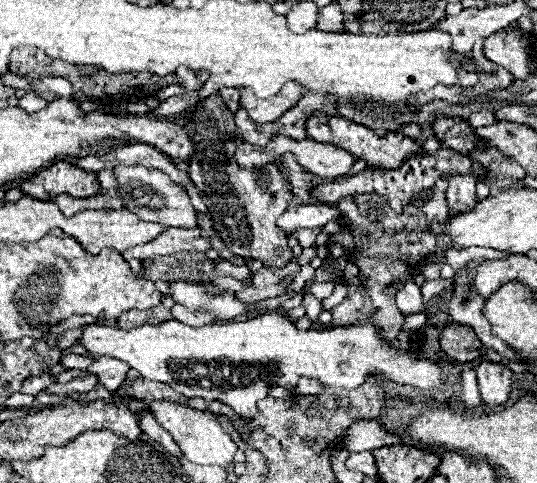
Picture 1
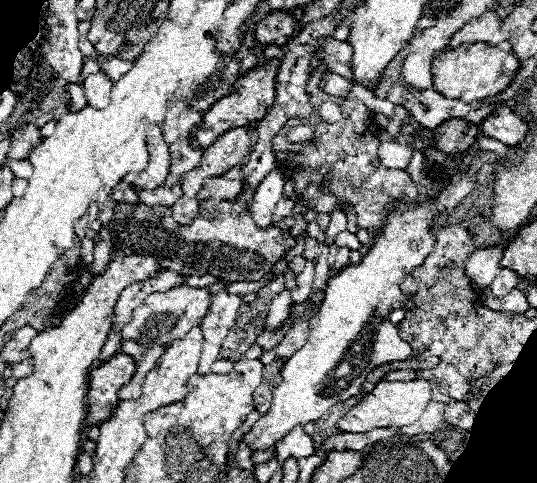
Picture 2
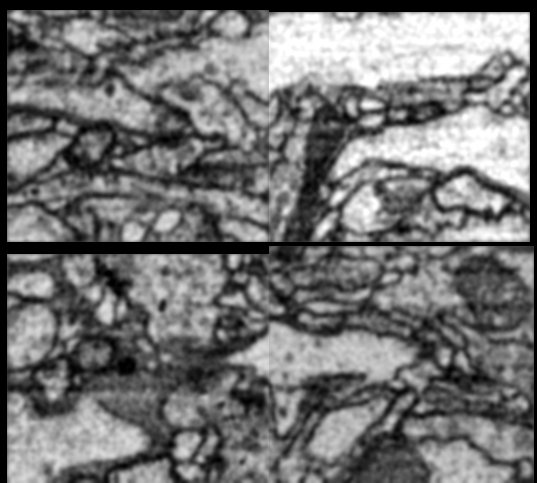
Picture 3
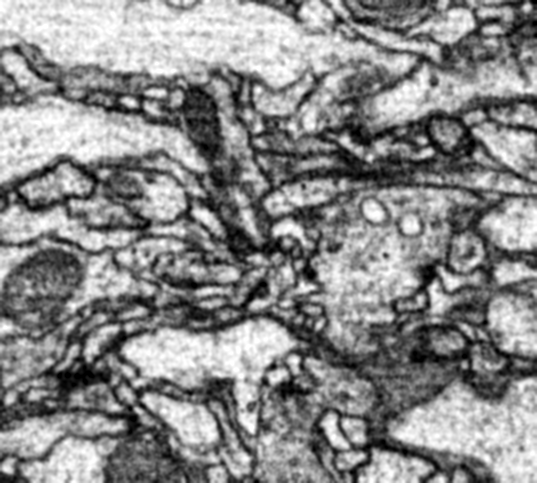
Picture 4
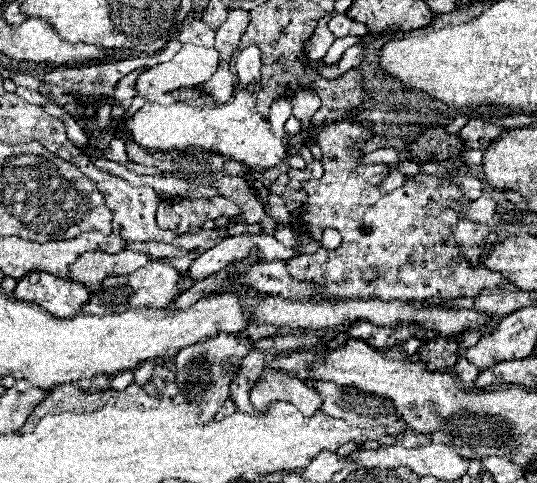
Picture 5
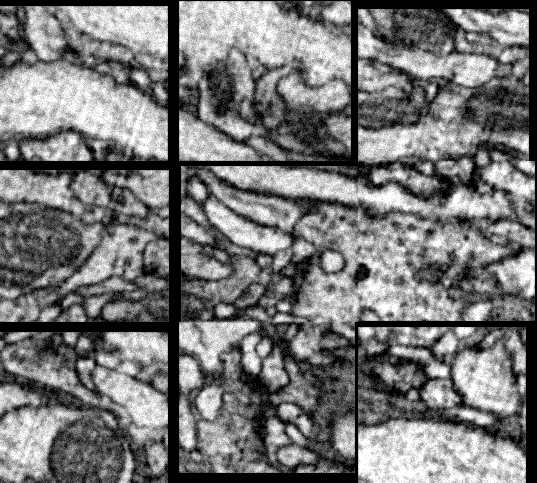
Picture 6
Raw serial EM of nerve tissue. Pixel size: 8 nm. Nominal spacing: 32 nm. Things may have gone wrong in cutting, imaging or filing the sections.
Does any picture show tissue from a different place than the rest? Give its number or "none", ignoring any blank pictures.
none

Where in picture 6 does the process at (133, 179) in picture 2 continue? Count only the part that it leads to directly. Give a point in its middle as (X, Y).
(332, 98)

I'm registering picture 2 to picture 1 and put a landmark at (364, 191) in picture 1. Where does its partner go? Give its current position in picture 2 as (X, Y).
(277, 134)

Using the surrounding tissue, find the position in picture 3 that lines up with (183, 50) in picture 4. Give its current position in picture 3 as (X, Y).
(346, 61)

